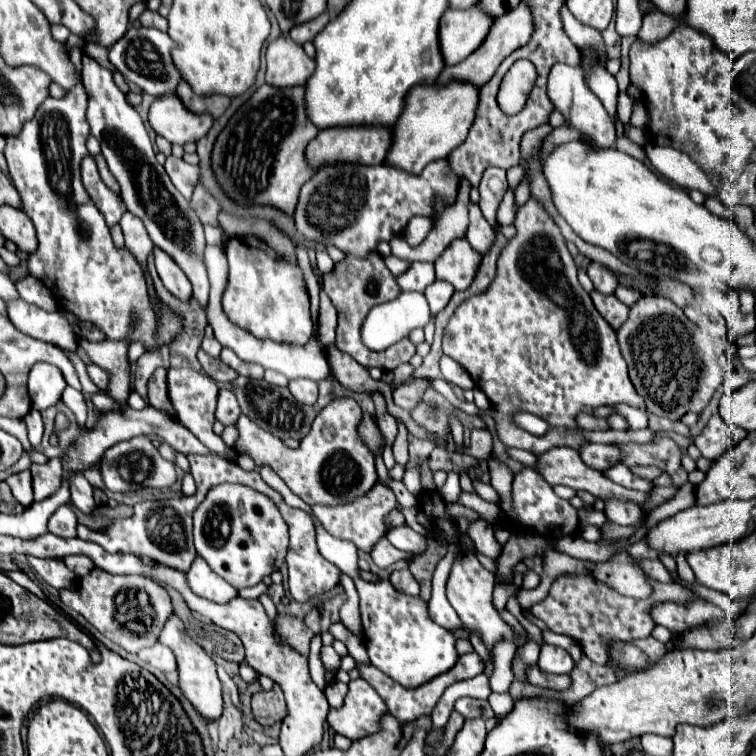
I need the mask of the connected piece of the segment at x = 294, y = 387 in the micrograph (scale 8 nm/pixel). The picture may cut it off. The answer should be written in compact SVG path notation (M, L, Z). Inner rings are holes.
M290 380L288 388L302 404L314 404L318 400L318 386L312 380Z

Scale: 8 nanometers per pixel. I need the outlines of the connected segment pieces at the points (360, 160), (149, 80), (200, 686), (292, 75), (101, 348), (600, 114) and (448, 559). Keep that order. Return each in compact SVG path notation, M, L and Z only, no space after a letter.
M328 128L318 132L318 136L306 148L306 160L312 172L318 172L324 164L366 164L376 166L382 164L386 158L386 150L390 148L390 128Z
M130 28L120 42L116 42L110 48L110 62L122 72L122 76L128 82L134 82L136 86L140 86L144 92L160 96L160 94L168 94L174 92L178 88L178 84L182 82L182 74L176 68L174 60L172 60L172 40L166 32L160 32L158 28Z
M172 614L168 618L168 622L164 624L162 632L160 632L160 638L158 638L162 644L168 644L168 648L172 648L172 652L176 654L176 660L178 660L178 672L180 672L180 688L182 692L186 694L186 698L198 708L198 712L206 718L206 720L212 720L212 718L218 718L222 714L222 694L220 694L220 680L218 680L218 674L216 674L216 662L206 654L204 648L200 648L200 644L196 644L186 628L184 628L184 622Z
M288 34L270 42L266 48L266 82L276 88L306 84L314 72L314 60Z
M78 338L78 346L82 346L94 364L110 372L110 386L106 390L118 404L122 404L130 394L130 362L126 358L128 346L116 344L112 340L98 342L96 348L90 348L90 342Z
M582 48L582 58L580 58L580 64L576 66L554 64L548 76L548 98L552 100L554 108L564 114L566 118L564 124L576 128L582 134L580 138L582 144L590 148L612 148L616 142L616 128L610 116L606 114L600 98L596 98L596 94L586 84L586 72L596 66L606 68L606 60L596 50L590 50L590 48Z
M449 544L445 557L438 563L432 579L432 598L428 602L428 616L442 628L458 628L460 618L446 598L445 586L454 562L460 552L459 544Z

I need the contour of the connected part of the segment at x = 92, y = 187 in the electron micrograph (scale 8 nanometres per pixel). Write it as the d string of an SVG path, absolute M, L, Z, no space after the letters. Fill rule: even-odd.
M86 156L84 158L84 164L82 164L82 182L84 182L84 188L88 190L88 194L92 196L94 204L100 208L100 212L104 214L108 226L114 226L116 222L120 222L120 216L126 212L122 200L118 198L118 194L114 194L100 178L98 174L98 168L92 160L92 156Z

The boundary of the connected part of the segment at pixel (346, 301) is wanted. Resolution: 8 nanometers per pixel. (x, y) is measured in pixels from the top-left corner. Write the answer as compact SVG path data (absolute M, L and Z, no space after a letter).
M372 252L372 256L360 260L354 256L346 256L344 262L336 264L332 274L324 276L324 286L322 290L330 296L332 304L338 310L338 328L336 328L336 346L350 354L358 364L370 368L370 366L378 366L382 370L394 370L401 364L408 363L415 353L407 351L407 343L396 343L384 351L372 352L368 350L362 340L360 340L360 324L364 320L364 316L368 314L368 310L376 304L394 300L400 294L398 284L394 282L392 272L386 268L384 260L380 254Z

